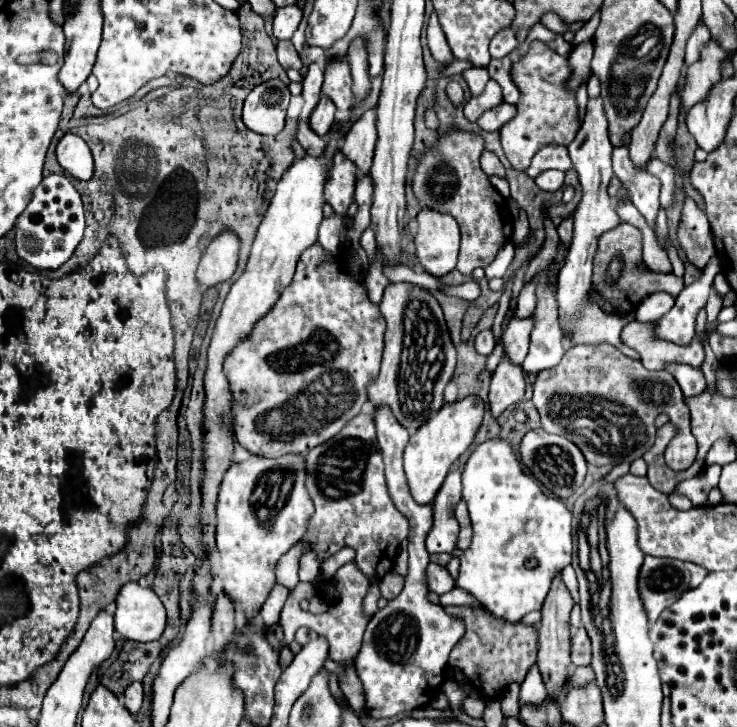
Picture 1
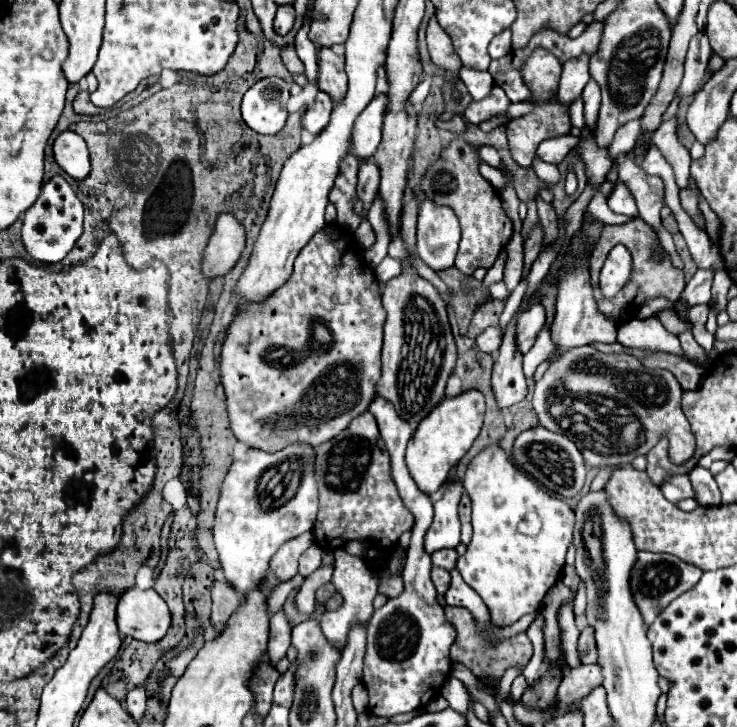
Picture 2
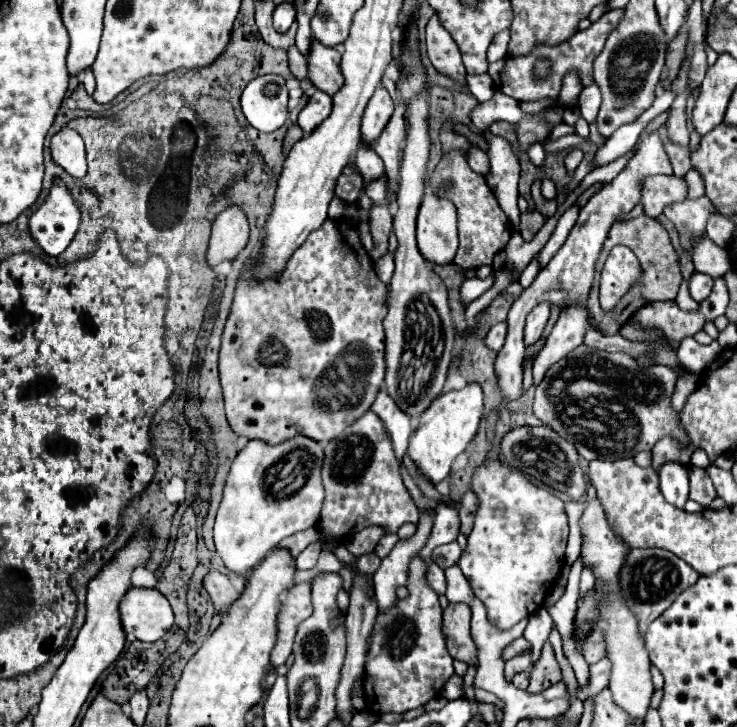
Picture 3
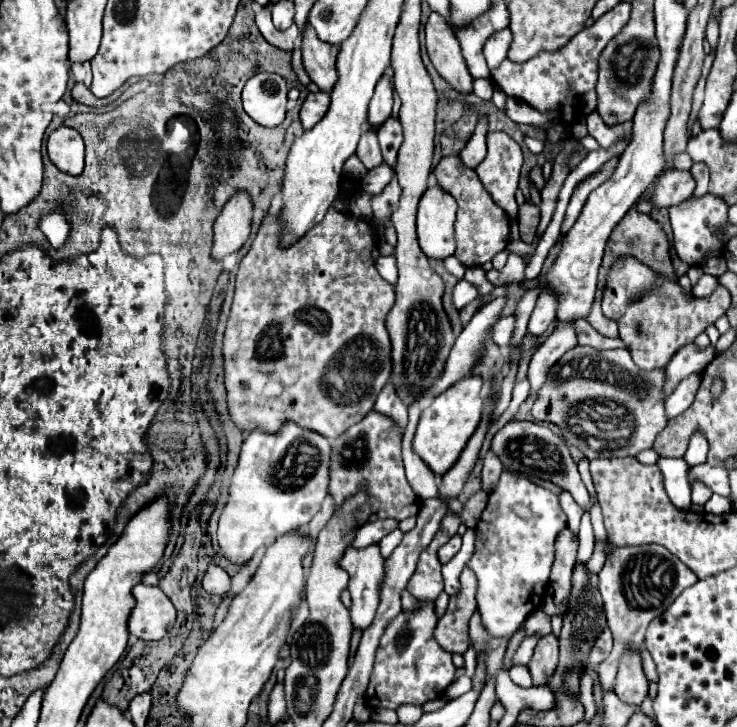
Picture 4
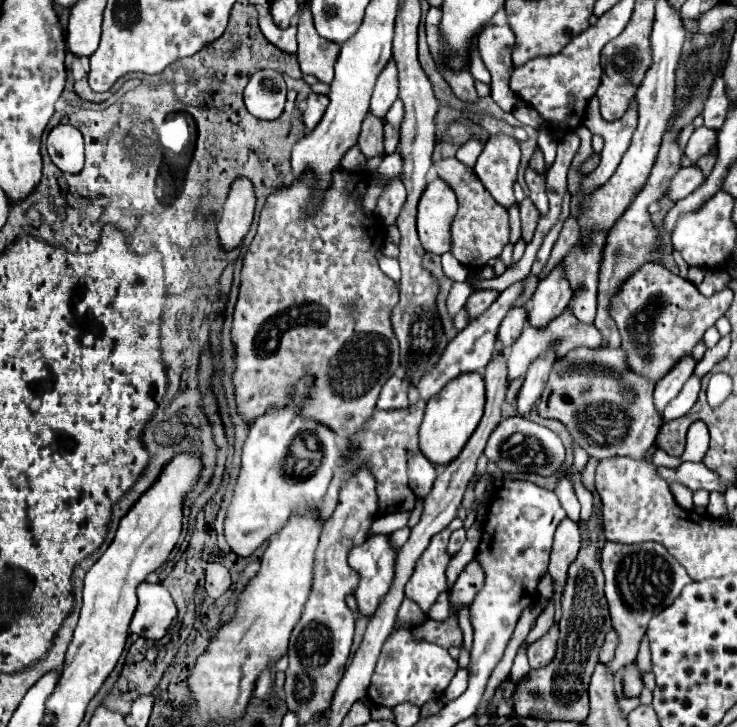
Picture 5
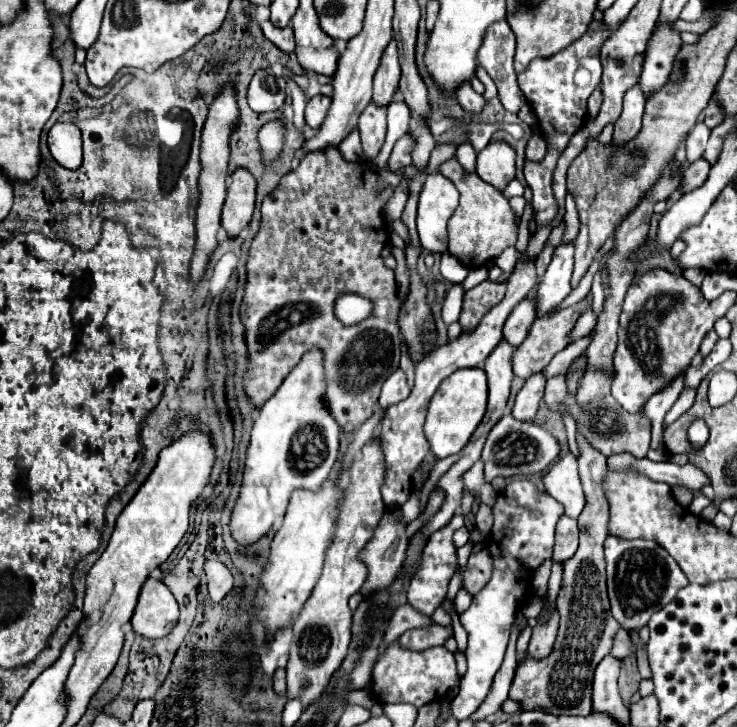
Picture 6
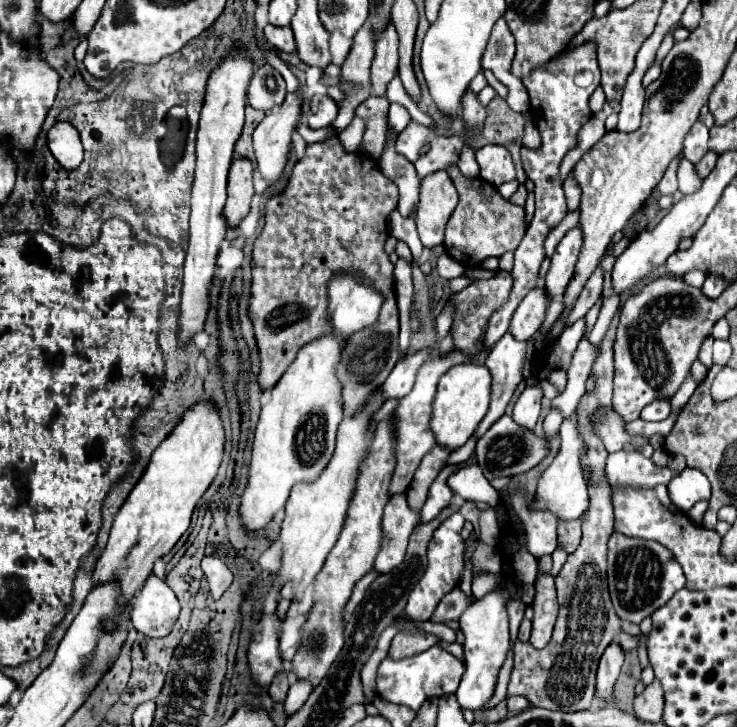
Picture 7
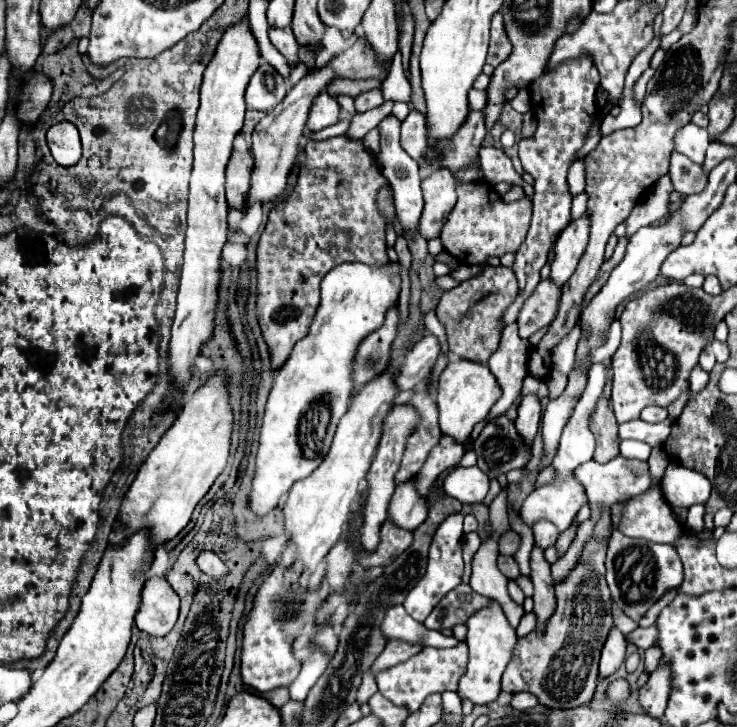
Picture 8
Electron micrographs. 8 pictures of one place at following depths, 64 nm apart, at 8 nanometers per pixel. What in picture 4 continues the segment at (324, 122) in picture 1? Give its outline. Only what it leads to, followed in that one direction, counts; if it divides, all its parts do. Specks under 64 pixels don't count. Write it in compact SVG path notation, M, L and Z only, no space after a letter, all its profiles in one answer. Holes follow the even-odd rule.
M326 92L308 94L300 110L300 122L304 130L310 130L314 124L318 124L318 120L322 120L324 114L328 112L328 106L330 106L330 94Z

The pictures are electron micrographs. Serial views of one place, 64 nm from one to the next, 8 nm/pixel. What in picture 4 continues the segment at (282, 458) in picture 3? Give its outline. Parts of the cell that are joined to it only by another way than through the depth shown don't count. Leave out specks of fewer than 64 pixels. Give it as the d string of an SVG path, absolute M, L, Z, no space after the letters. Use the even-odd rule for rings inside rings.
M284 424L284 428L276 436L268 436L264 432L248 434L234 468L228 502L224 504L218 520L218 546L232 564L242 566L252 560L258 548L272 544L276 538L288 532L308 526L328 494L328 452L330 442L324 436L316 436L316 432L296 428L296 424Z

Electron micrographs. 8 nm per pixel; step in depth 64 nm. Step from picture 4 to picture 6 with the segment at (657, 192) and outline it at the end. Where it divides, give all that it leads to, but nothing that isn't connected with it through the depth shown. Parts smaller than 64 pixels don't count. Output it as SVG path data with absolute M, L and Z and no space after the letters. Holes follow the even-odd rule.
M696 160L694 164L690 164L684 172L682 172L682 178L680 178L680 192L686 194L694 188L700 188L706 178L708 178L708 172L710 172L710 164L706 160Z

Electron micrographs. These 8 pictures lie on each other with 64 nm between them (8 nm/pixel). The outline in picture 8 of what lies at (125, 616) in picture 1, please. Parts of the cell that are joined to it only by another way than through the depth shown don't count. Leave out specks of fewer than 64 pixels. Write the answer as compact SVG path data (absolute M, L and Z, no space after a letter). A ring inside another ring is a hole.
M152 576L144 582L134 622L138 630L150 636L166 636L178 620L178 610L180 600L166 578Z

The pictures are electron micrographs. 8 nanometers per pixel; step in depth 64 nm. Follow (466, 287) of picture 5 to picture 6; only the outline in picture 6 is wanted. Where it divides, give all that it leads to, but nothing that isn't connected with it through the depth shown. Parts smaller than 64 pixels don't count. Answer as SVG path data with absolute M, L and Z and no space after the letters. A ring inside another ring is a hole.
M452 284L448 290L448 296L444 300L444 308L442 308L442 318L444 322L450 326L452 322L458 320L460 316L460 308L462 308L462 298L464 298L464 288L462 284Z

